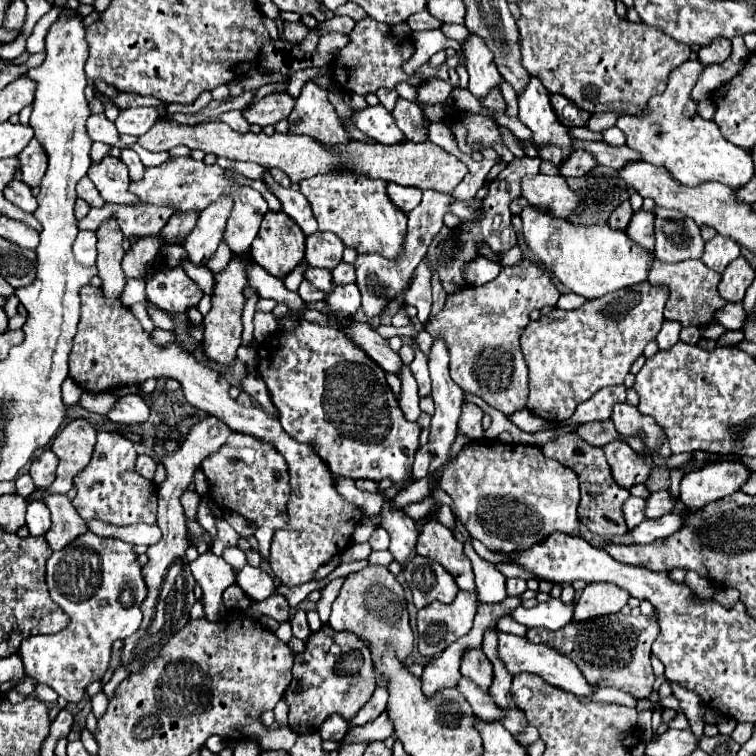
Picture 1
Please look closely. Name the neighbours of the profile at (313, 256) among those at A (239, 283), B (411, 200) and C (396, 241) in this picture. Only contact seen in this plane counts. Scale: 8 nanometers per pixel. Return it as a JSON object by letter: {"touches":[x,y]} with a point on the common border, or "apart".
{"A":"apart","B":"apart","C":{"touches":[334,234]}}

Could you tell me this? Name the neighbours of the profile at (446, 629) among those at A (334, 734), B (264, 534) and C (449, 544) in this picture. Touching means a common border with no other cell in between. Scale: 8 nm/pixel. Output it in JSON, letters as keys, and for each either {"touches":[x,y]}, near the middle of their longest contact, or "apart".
{"A":"apart","B":"apart","C":{"touches":[467,591]}}

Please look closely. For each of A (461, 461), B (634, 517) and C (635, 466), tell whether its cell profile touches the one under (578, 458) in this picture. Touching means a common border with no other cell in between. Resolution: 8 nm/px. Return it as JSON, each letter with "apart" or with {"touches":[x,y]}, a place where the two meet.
{"A":{"touches":[573,472]},"B":{"touches":[622,514]},"C":{"touches":[611,471]}}

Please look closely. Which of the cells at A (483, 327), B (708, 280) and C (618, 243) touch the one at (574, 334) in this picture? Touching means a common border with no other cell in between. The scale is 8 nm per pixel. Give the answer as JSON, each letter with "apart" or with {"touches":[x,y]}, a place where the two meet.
{"A":{"touches":[525,362]},"B":{"touches":[665,292]},"C":{"touches":[616,290]}}

